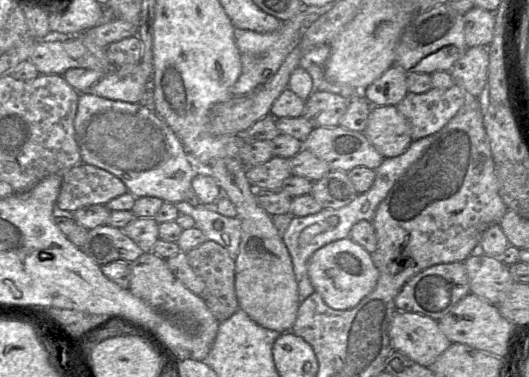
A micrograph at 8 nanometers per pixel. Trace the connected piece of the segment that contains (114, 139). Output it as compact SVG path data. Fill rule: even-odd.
M90 92L80 93L74 130L81 162L112 173L136 198L157 197L174 204L179 215L190 216L195 222L194 227L201 230L208 240L224 247L236 260L241 241L241 221L238 217L226 217L208 207L193 207L183 201L185 193L192 189L192 179L198 173L198 167L176 134L150 105L112 100ZM216 221L222 223L219 230L214 226Z

